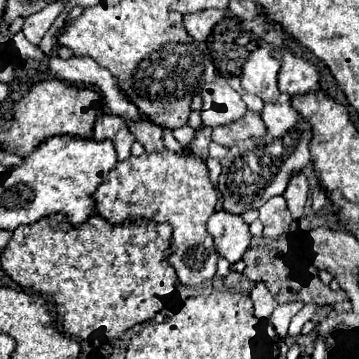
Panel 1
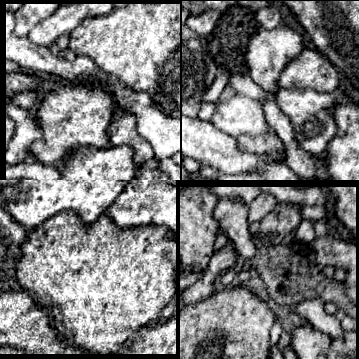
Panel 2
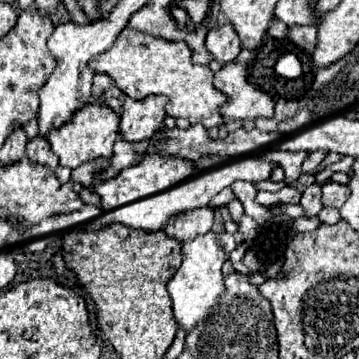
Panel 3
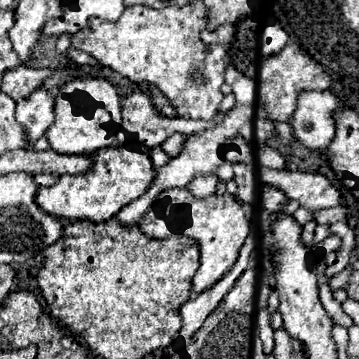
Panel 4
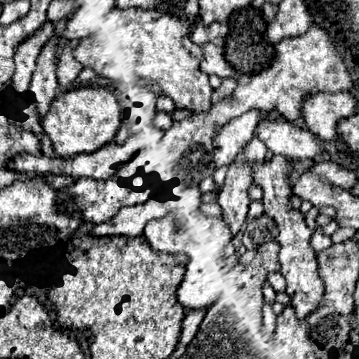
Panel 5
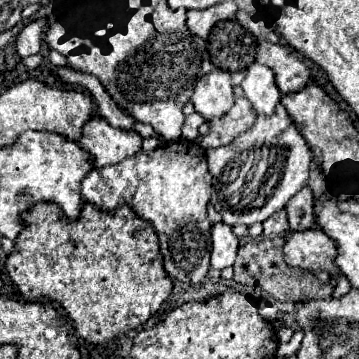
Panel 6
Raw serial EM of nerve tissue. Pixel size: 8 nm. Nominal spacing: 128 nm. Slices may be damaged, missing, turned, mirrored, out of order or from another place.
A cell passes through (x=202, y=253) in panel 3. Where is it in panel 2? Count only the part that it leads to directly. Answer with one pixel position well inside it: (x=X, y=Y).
(x=187, y=222)

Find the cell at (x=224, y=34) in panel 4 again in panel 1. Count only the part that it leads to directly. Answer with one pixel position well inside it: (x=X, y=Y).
(x=199, y=26)

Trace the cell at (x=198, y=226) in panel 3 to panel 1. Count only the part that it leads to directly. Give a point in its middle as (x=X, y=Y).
(x=152, y=136)

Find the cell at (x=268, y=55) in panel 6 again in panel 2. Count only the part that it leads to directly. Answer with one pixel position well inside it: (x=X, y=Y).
(x=312, y=72)

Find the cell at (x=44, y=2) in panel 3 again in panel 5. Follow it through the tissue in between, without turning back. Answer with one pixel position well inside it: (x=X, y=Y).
(x=59, y=9)

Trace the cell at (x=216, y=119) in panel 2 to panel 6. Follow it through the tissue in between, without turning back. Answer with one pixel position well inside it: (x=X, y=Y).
(x=214, y=99)

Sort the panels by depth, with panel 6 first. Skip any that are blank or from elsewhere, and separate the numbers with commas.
6, 1, 2, 4, 5, 3

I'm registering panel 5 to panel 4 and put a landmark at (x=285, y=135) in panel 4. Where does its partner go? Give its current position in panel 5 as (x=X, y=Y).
(x=290, y=132)

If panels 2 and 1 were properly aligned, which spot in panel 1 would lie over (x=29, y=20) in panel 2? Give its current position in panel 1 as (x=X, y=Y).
(x=27, y=12)

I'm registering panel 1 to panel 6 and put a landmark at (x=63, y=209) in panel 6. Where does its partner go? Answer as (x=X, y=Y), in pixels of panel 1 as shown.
(x=55, y=210)

